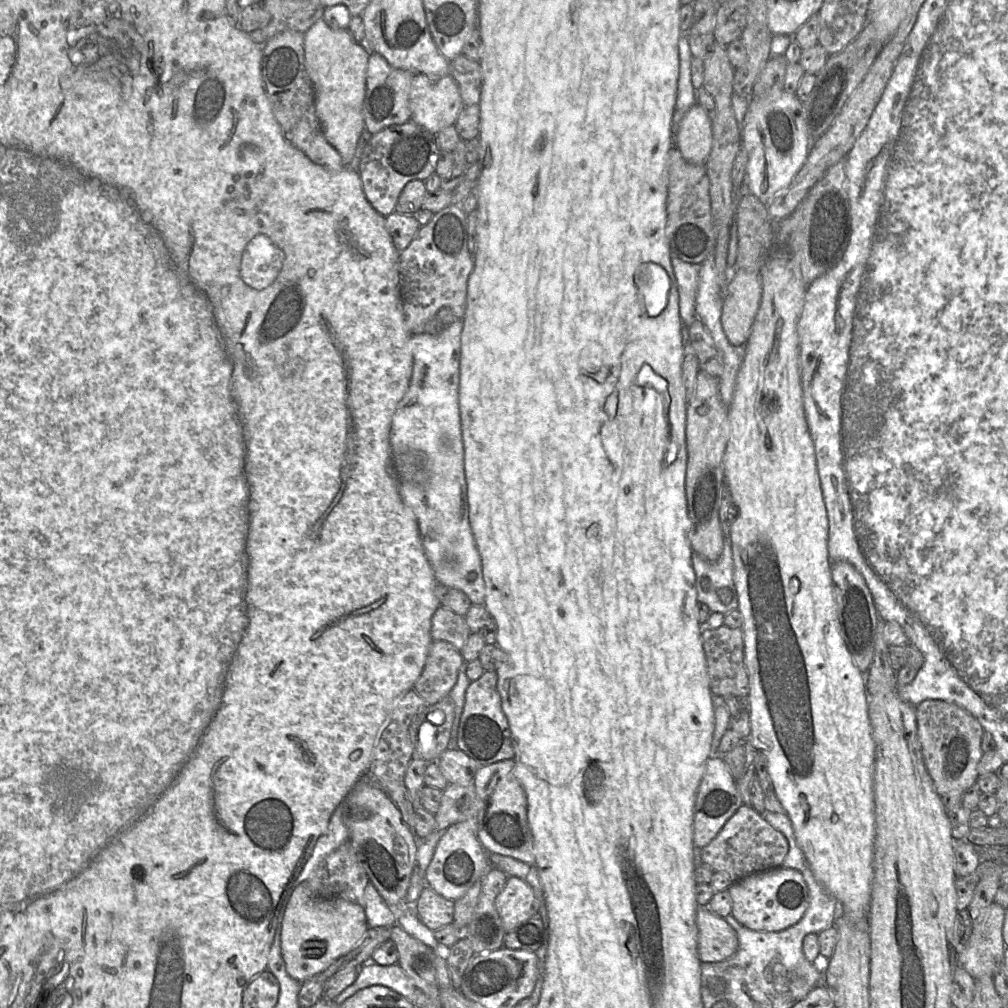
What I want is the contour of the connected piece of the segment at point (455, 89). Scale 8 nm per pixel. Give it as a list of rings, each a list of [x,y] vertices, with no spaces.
[[[416,73],[409,94],[411,121],[437,134],[454,125],[463,102],[458,84],[451,75]]]

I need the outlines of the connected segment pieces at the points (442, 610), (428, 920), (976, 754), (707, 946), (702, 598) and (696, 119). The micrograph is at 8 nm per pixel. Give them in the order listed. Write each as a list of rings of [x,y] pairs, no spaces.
[[[444,606],[436,609],[431,624],[432,640],[449,642],[461,651],[470,634],[465,616],[458,615]]]
[[[425,886],[414,904],[414,909],[422,923],[435,931],[453,923],[455,901],[448,900]]]
[[[926,699],[914,708],[917,721],[917,735],[921,744],[924,763],[937,793],[943,797],[950,791],[966,791],[974,786],[979,777],[978,763],[984,753],[981,749],[984,729],[979,721],[965,709],[944,700]]]
[[[699,906],[696,924],[698,955],[702,962],[721,962],[736,953],[737,934],[724,918],[713,913],[707,906]]]
[[[729,536],[724,538],[723,550],[715,562],[709,562],[693,554],[695,587],[699,603],[707,605],[712,612],[727,614],[738,609],[739,601],[734,583],[732,544]]]
[[[696,103],[678,123],[673,137],[674,147],[687,162],[705,165],[711,153],[712,142],[711,119]]]

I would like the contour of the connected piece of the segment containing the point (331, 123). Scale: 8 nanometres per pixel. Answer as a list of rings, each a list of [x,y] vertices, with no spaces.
[[[321,18],[304,34],[304,56],[320,126],[328,142],[348,164],[364,129],[363,101],[369,54],[353,40],[347,29],[332,28]]]

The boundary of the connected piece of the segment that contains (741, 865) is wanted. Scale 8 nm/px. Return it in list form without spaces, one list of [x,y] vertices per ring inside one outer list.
[[[742,804],[727,820],[717,836],[701,849],[702,862],[714,872],[725,872],[733,881],[749,875],[782,867],[788,843],[779,831],[749,805]]]

